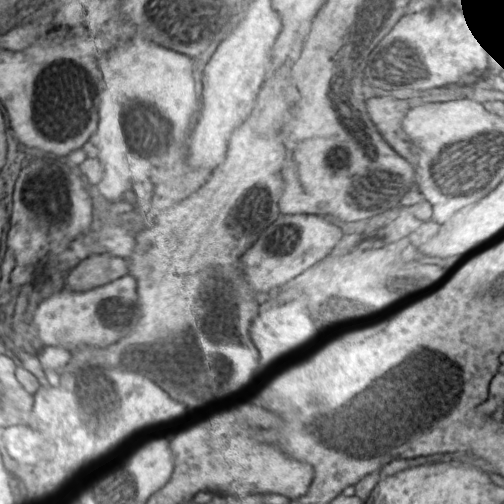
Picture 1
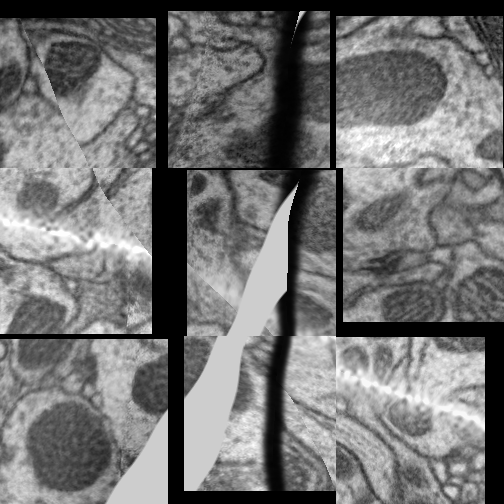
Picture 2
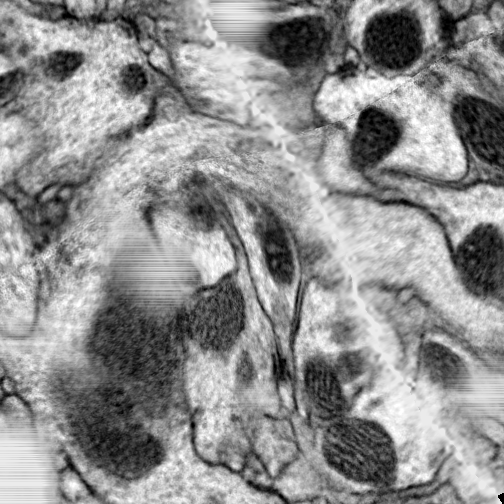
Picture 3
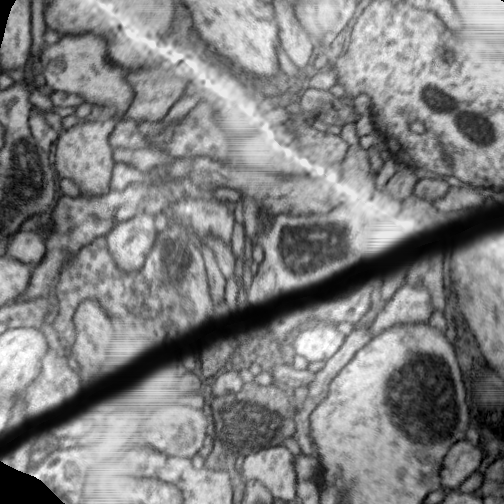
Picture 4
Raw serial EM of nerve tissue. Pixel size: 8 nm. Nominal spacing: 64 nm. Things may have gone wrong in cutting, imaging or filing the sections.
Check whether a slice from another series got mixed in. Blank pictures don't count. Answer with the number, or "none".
4

